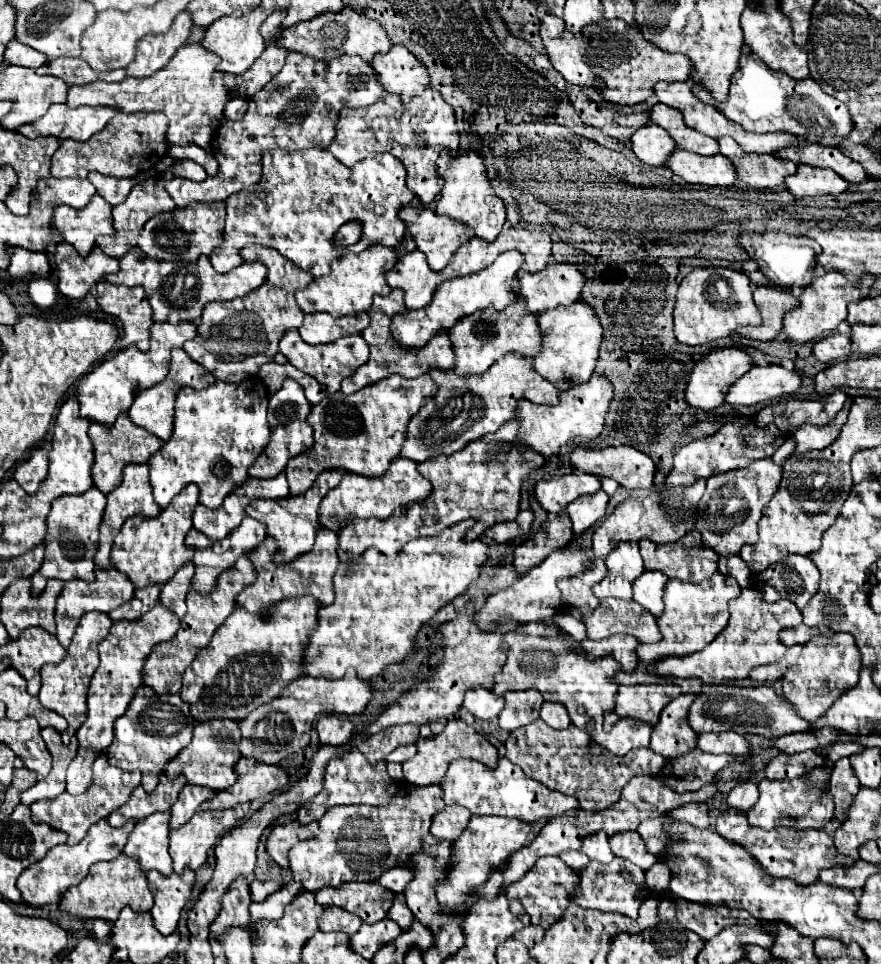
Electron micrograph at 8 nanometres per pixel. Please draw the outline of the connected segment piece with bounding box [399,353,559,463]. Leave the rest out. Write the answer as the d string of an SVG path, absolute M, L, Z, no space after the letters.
M507 353L481 375L459 377L453 371L439 369L431 369L429 375L437 385L437 395L427 399L423 409L419 409L419 413L411 419L411 425L407 425L407 441L399 453L415 463L423 463L429 457L439 457L439 453L457 453L467 443L477 441L487 433L495 433L505 421L515 417L519 397L525 397L537 405L559 403L559 391L555 385L533 371L529 357L517 357L515 353Z

